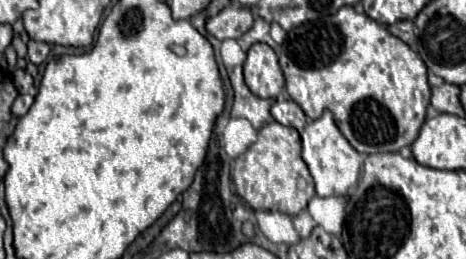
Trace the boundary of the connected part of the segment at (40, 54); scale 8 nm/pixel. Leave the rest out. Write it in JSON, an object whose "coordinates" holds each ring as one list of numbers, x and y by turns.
{"coordinates":[[29,40,27,48,29,48,27,58,29,58,33,64,37,64,37,66,39,66,39,64,47,58,47,54,49,54,49,44,47,44,47,42,35,42,35,40]]}

